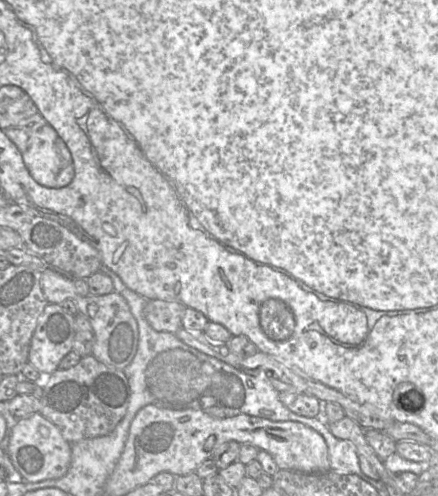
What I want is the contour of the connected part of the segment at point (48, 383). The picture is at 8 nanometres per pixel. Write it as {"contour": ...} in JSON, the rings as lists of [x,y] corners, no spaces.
{"contour":[[[92,354],[81,357],[80,361],[68,369],[57,369],[45,377],[42,389],[40,412],[54,423],[69,443],[110,434],[124,417],[130,400],[128,379],[122,370],[109,367],[98,361]]]}

